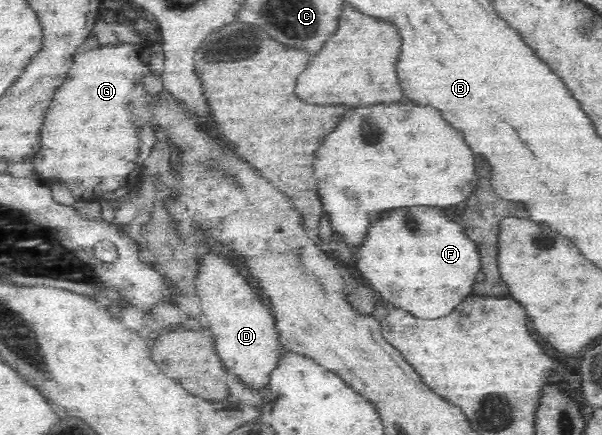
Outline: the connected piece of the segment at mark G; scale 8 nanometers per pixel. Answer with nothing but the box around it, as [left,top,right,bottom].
[34,42,150,202]

